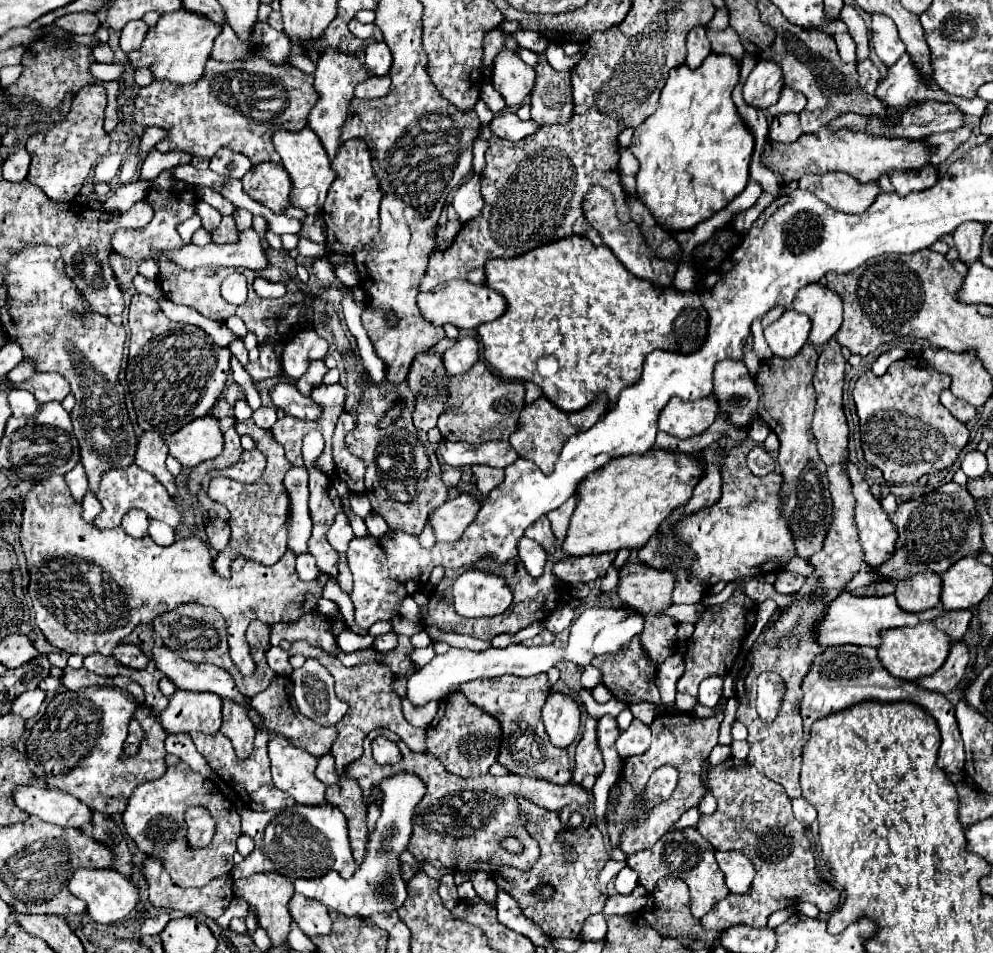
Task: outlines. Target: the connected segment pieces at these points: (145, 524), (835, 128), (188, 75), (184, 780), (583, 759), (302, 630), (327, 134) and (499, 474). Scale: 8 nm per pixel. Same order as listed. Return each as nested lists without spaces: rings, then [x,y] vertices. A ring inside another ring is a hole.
[[[131,510],[123,516],[123,530],[135,538],[143,538],[143,536],[149,536],[147,528],[149,528],[149,522],[151,518],[147,516],[147,512],[143,510]]]
[[[837,120],[813,134],[801,134],[793,144],[767,140],[761,160],[783,184],[797,182],[805,174],[827,172],[845,172],[867,184],[879,180],[883,172],[891,172],[893,168],[919,170],[925,162],[929,162],[929,156],[929,148],[921,140],[887,140],[885,136],[867,136],[865,132],[851,132],[849,128],[843,128],[843,122]]]
[[[185,8],[173,14],[163,14],[157,26],[147,32],[143,46],[129,54],[129,64],[133,68],[147,66],[153,72],[155,80],[165,78],[175,84],[191,84],[201,78],[219,32],[219,24],[199,16],[197,12],[187,12]]]
[[[183,762],[177,766],[169,766],[163,778],[155,782],[145,782],[139,788],[135,788],[123,812],[123,824],[129,838],[137,844],[137,848],[145,854],[161,858],[171,880],[181,888],[201,888],[209,880],[223,876],[225,872],[231,872],[235,866],[233,864],[235,840],[241,834],[239,814],[233,802],[227,800],[211,780],[193,772]],[[197,804],[205,806],[211,812],[213,820],[217,822],[217,832],[207,848],[191,850],[185,840],[187,834],[185,812],[189,806]]]
[[[587,716],[585,732],[583,732],[581,742],[577,744],[577,754],[575,754],[575,762],[577,762],[575,772],[573,772],[573,782],[575,784],[579,784],[585,774],[599,776],[603,772],[603,768],[605,768],[603,754],[599,752],[599,746],[597,746],[595,724],[597,724],[597,718]]]
[[[307,612],[295,622],[279,622],[271,626],[271,644],[279,646],[279,642],[287,638],[289,642],[307,640],[313,646],[321,646],[327,652],[335,652],[335,640],[329,628],[329,620],[319,612]]]
[[[327,48],[321,54],[321,58],[317,60],[315,90],[319,94],[319,100],[309,112],[309,128],[321,138],[329,158],[335,158],[335,154],[339,150],[339,132],[341,132],[341,126],[343,126],[345,116],[347,116],[347,108],[349,108],[351,98],[353,98],[353,90],[359,82],[363,82],[367,78],[367,74],[369,74],[367,68],[359,62],[359,58],[355,54],[339,52],[335,48]]]
[[[473,466],[473,474],[477,476],[477,490],[487,496],[493,488],[497,488],[503,482],[503,470],[491,468],[491,466]]]

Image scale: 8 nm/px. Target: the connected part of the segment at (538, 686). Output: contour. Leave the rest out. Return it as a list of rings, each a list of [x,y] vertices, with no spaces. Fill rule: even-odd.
[[[499,676],[499,678],[487,678],[487,680],[473,680],[467,684],[459,684],[459,688],[451,688],[451,692],[461,692],[465,698],[491,714],[499,720],[503,728],[503,742],[499,746],[497,762],[509,770],[509,774],[517,776],[529,776],[547,780],[553,784],[569,784],[571,782],[571,770],[569,770],[569,756],[567,750],[555,748],[549,744],[543,720],[541,720],[541,708],[551,694],[553,686],[549,684],[547,676],[531,676],[531,678],[519,678],[519,676]]]

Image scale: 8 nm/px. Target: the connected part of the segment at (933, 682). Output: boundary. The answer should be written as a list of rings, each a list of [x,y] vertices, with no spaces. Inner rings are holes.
[[[955,642],[947,662],[933,676],[917,680],[917,684],[923,686],[923,688],[929,688],[929,690],[947,694],[949,690],[953,690],[961,682],[967,664],[969,664],[969,648],[967,648],[967,644],[965,642]]]

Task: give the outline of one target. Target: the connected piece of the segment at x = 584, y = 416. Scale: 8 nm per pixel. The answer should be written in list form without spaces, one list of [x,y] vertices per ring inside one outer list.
[[[541,396],[533,404],[523,408],[523,414],[519,414],[519,428],[517,428],[517,432],[511,434],[509,444],[517,450],[517,454],[521,458],[527,458],[527,460],[535,462],[543,472],[553,472],[555,460],[559,458],[565,440],[573,434],[579,434],[579,432],[585,432],[587,428],[591,428],[607,412],[607,408],[609,406],[607,406],[605,396],[599,396],[587,408],[583,408],[579,412],[573,412],[573,414],[565,414]]]

